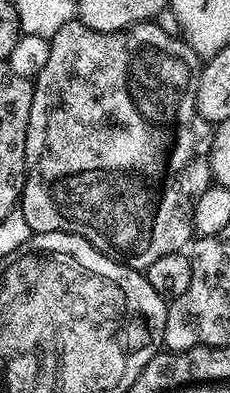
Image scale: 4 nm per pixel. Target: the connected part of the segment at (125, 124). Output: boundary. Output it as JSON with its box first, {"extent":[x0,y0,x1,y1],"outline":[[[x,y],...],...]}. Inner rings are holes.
{"extent":[19,18,213,270],"outline":[[[74,18],[67,22],[48,41],[49,53],[45,56],[45,65],[38,70],[33,80],[33,97],[31,98],[31,118],[27,126],[27,142],[25,143],[25,188],[21,191],[19,210],[23,218],[27,218],[27,226],[31,226],[34,234],[39,232],[66,232],[82,236],[112,260],[118,260],[129,268],[144,270],[151,262],[163,258],[163,254],[175,254],[190,247],[195,236],[193,227],[193,211],[197,206],[197,197],[207,189],[213,180],[213,148],[203,152],[203,144],[193,142],[193,146],[177,146],[179,140],[179,114],[181,108],[189,108],[189,114],[195,116],[197,95],[199,94],[199,78],[203,67],[202,57],[186,44],[184,39],[172,36],[165,28],[160,28],[157,22],[133,24],[118,32],[104,33],[103,30],[93,30]]]}

